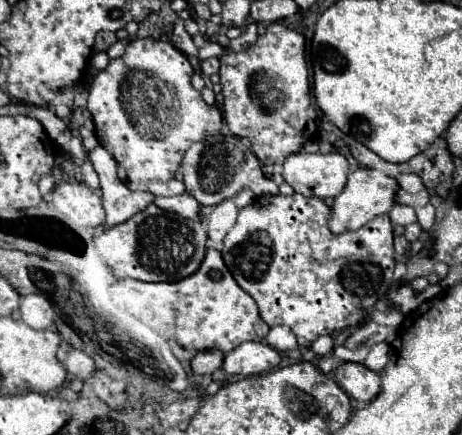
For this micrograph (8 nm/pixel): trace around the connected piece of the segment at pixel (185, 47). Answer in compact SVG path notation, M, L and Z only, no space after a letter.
M182 21L174 27L172 41L174 41L174 45L176 45L182 53L186 53L186 55L198 55L198 47L194 45L192 37L186 33L186 29L184 29L184 23L182 23Z

